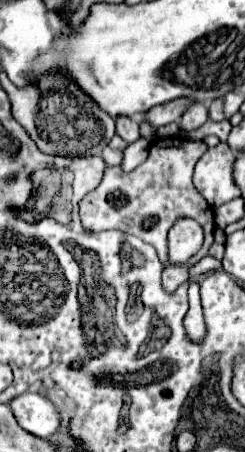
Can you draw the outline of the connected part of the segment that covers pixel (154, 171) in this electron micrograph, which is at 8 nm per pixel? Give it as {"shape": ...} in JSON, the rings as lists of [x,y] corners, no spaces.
{"shape":[[[182,137],[158,139],[152,143],[150,155],[142,165],[138,165],[130,173],[122,171],[122,167],[108,167],[104,171],[100,185],[80,201],[80,219],[86,229],[90,231],[120,229],[120,231],[140,237],[142,241],[150,243],[156,249],[160,261],[164,263],[162,283],[166,291],[174,291],[180,283],[188,281],[188,267],[190,267],[188,261],[182,265],[168,263],[166,235],[172,223],[180,215],[192,217],[198,223],[202,223],[204,247],[194,257],[208,255],[208,247],[214,241],[214,213],[210,205],[204,201],[204,197],[192,185],[194,163],[204,155],[206,149],[208,147],[204,141],[188,141]]]}

